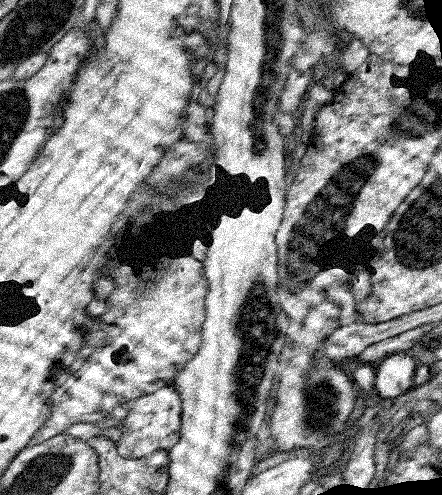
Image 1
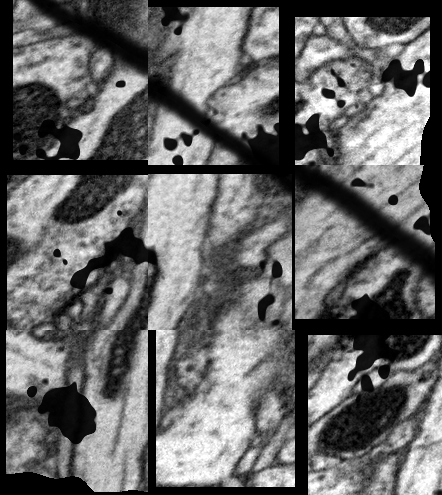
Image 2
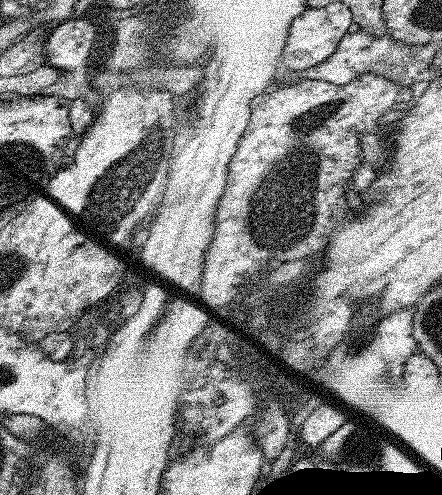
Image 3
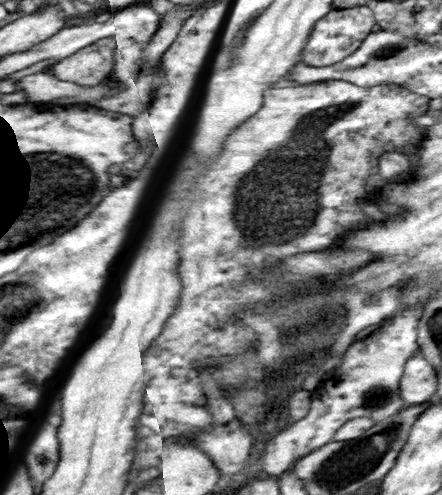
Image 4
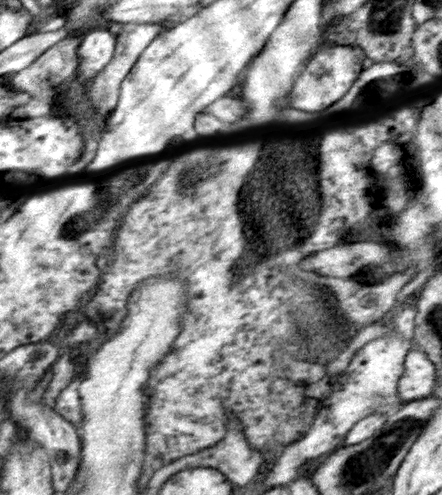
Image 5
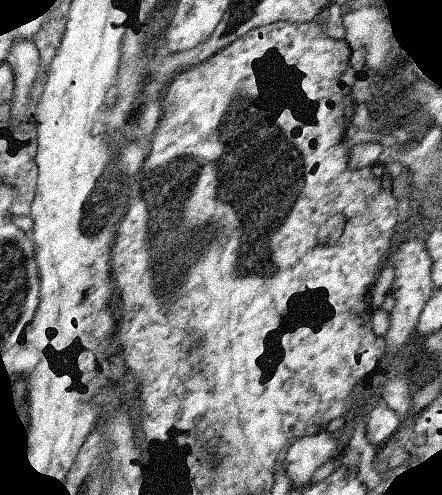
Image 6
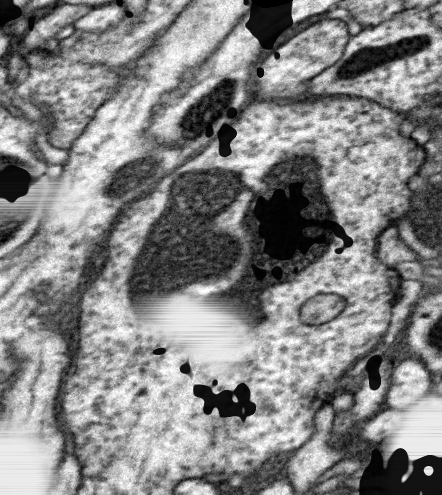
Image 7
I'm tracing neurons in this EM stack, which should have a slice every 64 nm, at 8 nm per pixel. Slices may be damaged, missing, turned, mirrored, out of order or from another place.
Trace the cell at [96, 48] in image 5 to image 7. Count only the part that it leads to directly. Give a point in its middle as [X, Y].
[103, 18]

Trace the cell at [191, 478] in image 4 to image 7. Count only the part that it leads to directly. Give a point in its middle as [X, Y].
[195, 494]

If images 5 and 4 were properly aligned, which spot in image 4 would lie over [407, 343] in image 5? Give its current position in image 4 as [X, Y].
[407, 344]

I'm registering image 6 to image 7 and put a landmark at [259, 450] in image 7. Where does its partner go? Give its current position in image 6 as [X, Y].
[340, 385]

